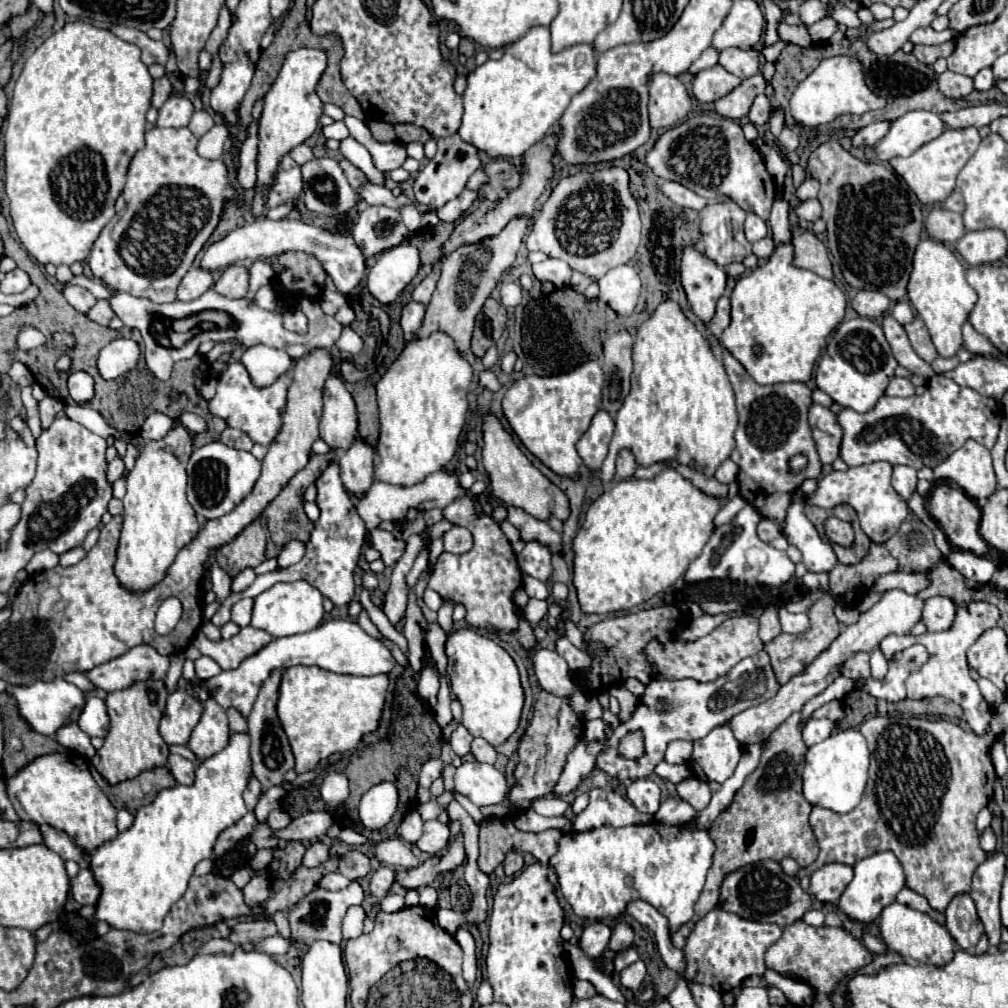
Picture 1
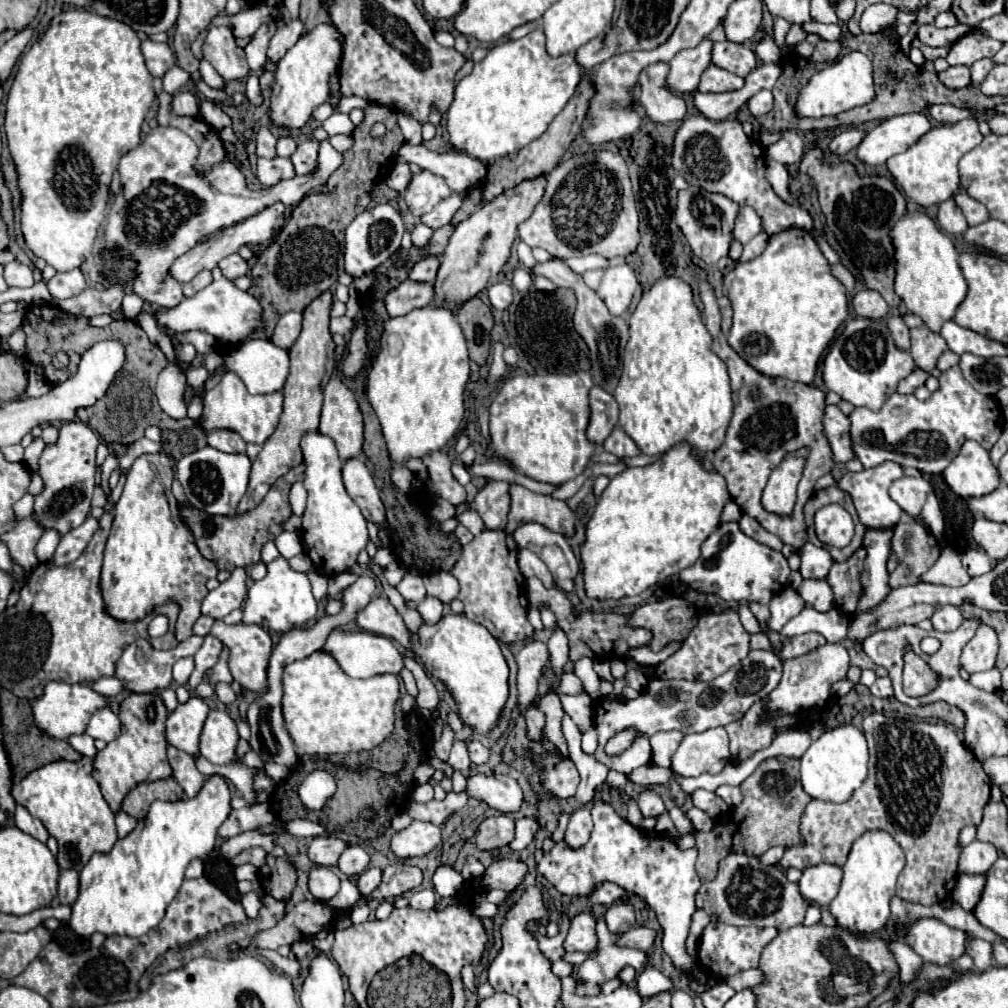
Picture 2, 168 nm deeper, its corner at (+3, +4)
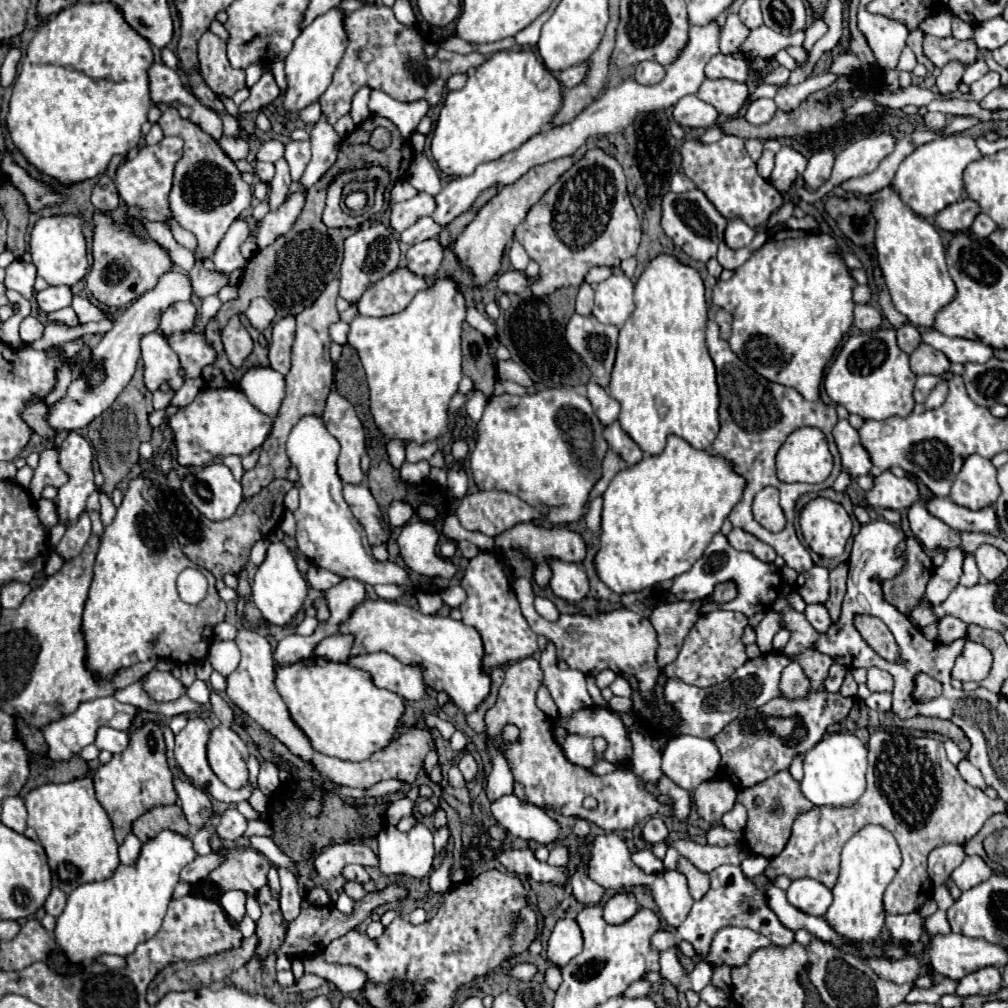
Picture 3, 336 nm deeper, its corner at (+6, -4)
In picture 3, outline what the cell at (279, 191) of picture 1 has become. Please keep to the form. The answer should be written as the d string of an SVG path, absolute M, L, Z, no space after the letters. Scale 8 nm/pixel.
M256 162L256 176L262 180L262 182L270 182L272 176L274 176L274 164L272 162Z

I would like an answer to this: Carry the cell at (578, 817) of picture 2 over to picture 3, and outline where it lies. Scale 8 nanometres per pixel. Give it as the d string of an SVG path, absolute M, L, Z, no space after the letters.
M554 846L550 858L546 860L550 866L564 866L568 862L568 850L564 846Z

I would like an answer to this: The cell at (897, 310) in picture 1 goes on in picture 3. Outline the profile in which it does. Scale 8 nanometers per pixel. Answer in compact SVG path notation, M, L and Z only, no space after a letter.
M936 330L922 332L922 340L936 350L944 352L950 362L988 362L992 358L992 348L980 340L966 340L966 338L950 338Z

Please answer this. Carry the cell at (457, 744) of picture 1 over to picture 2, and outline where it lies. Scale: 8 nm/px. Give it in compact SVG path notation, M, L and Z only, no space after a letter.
M455 740L453 748L451 748L451 756L447 760L453 768L461 770L463 774L467 774L471 770L471 762L467 756L467 742L465 740Z

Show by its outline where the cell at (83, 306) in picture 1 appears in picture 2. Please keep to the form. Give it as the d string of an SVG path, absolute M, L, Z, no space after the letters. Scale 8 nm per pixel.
M79 268L75 270L69 270L69 272L57 272L49 282L49 292L53 294L53 298L73 298L77 294L81 294L87 284L85 284L85 278L81 274Z

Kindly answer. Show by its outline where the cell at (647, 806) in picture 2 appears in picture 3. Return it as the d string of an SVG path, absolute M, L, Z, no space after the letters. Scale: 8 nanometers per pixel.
M654 816L654 818L650 818L646 822L642 834L644 834L644 840L650 842L650 844L660 844L660 842L664 842L668 838L668 830L666 830L662 818L658 818L658 816Z

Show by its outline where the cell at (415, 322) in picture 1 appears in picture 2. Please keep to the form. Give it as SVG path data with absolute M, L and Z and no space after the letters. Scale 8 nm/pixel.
M405 280L395 290L385 296L385 306L391 318L405 316L411 310L425 308L433 300L433 284L415 284L413 280Z

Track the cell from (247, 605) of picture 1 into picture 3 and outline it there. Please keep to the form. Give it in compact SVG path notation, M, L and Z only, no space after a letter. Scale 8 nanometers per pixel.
M220 622L216 628L214 628L214 636L220 638L220 640L234 640L236 638L236 626L228 624L228 622Z

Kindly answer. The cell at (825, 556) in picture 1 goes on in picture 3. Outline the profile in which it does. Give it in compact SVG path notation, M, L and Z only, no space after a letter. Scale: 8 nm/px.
M814 566L808 572L802 572L796 580L796 592L806 604L826 604L828 600L828 570Z

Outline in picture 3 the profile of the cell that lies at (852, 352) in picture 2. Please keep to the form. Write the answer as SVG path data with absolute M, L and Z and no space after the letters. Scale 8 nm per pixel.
M880 328L870 334L858 334L858 336L848 338L848 342L840 348L838 356L834 358L830 370L824 378L824 388L826 388L828 396L836 404L842 404L850 414L858 414L864 420L886 420L892 416L908 416L912 412L912 408L916 404L912 398L914 382L916 382L916 376L912 374L912 370L908 366L908 354L902 352L896 344L896 330Z

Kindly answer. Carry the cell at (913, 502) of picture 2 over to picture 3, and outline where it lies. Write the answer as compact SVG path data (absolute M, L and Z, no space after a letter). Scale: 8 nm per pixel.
M922 502L912 504L912 508L908 510L908 520L914 538L930 552L960 546L960 534L948 528L942 520L930 516Z

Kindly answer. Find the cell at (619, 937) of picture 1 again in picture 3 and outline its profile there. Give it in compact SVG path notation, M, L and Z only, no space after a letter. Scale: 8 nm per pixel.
M618 892L604 904L604 920L608 924L622 924L624 920L630 920L638 910L634 894Z

